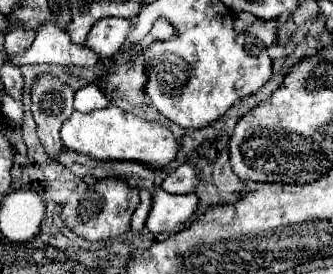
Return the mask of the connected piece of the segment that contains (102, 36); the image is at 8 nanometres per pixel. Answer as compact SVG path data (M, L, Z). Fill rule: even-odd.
M128 18L98 20L88 34L88 46L96 54L100 54L104 58L112 58L124 46L128 30L130 30Z

